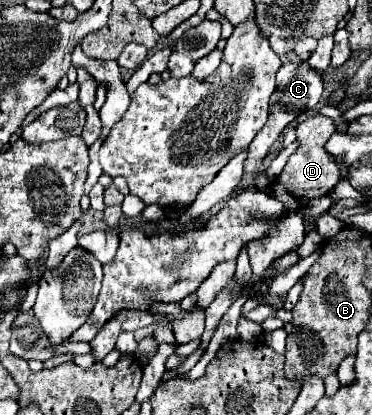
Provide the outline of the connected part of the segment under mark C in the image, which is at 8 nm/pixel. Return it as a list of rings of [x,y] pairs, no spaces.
[[[297,62],[297,64],[283,64],[277,72],[277,88],[271,96],[271,108],[269,108],[269,120],[267,124],[257,132],[257,136],[253,138],[251,146],[249,146],[249,154],[247,160],[243,162],[243,168],[247,174],[255,174],[263,162],[263,158],[267,156],[271,144],[277,140],[277,136],[289,126],[291,120],[295,120],[297,116],[305,114],[307,110],[313,110],[323,94],[323,74],[319,70],[313,70],[307,62]]]

